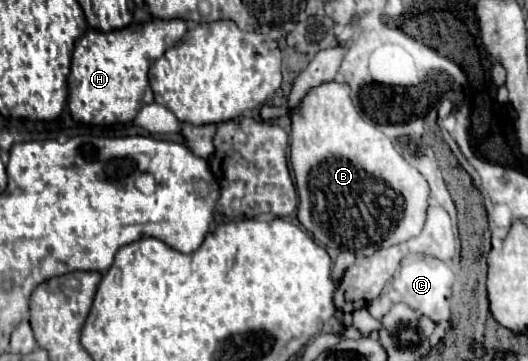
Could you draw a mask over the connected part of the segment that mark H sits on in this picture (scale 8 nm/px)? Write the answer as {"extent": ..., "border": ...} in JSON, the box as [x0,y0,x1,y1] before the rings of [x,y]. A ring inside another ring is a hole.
{"extent":[69,19,187,125],"border":[[[151,19],[143,23],[131,23],[117,31],[95,31],[89,29],[77,43],[71,57],[71,73],[69,73],[69,109],[75,121],[91,123],[91,125],[113,125],[113,123],[129,123],[135,119],[137,111],[143,105],[153,103],[153,91],[149,87],[149,65],[159,59],[171,45],[179,43],[187,31],[187,23],[183,19]]]}

